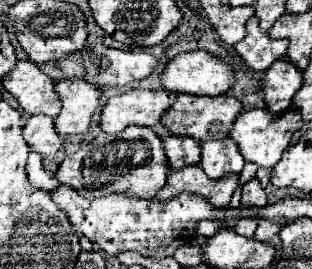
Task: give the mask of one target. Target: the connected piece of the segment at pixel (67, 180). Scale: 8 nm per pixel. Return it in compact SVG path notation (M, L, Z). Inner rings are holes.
M129 126L123 134L99 134L95 140L81 146L73 156L59 164L55 178L85 198L99 198L115 192L133 198L153 198L163 188L163 182L167 182L169 170L163 144L155 132L143 126Z

